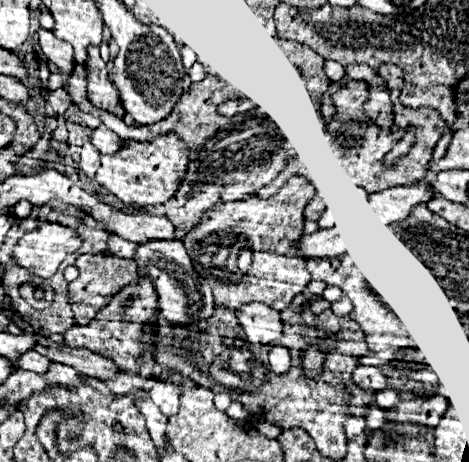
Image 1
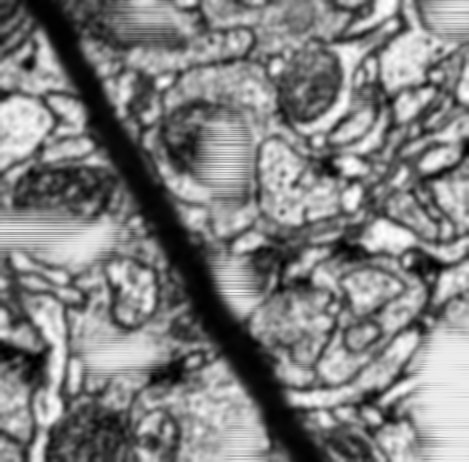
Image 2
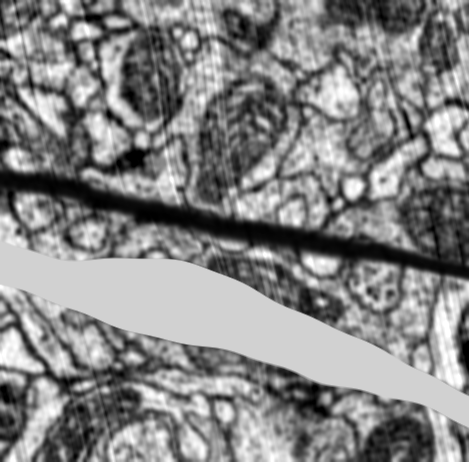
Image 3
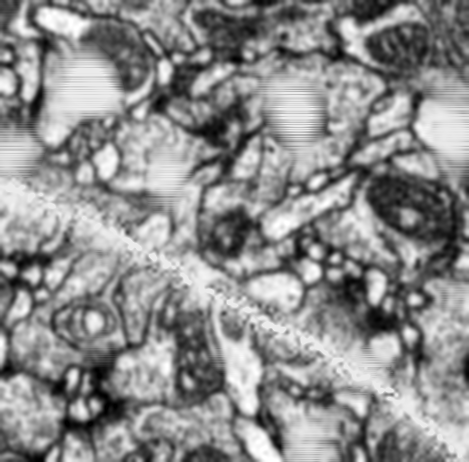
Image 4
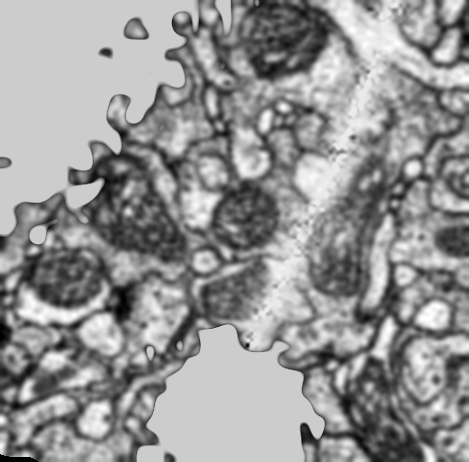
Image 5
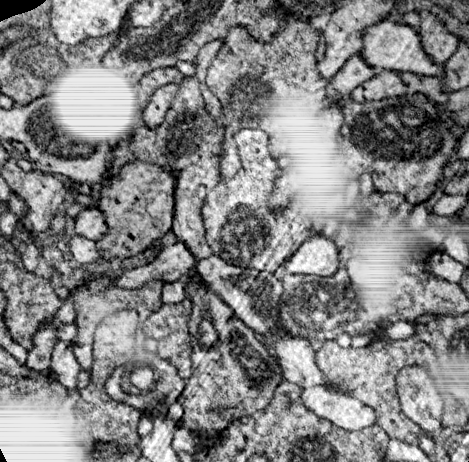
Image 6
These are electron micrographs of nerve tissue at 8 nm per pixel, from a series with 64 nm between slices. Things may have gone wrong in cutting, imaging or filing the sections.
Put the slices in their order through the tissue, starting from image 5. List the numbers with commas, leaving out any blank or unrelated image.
5, 3, 2, 1, 6, 4

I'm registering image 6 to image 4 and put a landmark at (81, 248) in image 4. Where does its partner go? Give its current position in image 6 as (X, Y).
(96, 318)

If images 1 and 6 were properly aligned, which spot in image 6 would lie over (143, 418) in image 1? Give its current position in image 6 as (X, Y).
(299, 406)

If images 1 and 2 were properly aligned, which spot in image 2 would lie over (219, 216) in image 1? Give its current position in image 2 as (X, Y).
(201, 220)

